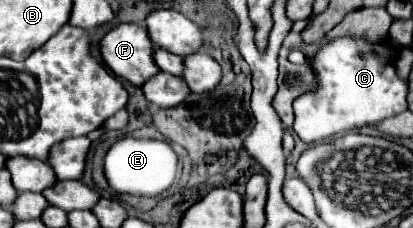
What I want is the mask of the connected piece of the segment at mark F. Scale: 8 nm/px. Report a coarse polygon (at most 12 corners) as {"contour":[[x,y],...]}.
{"contour":[[115,25],[101,37],[105,65],[139,87],[159,71],[141,25]]}

